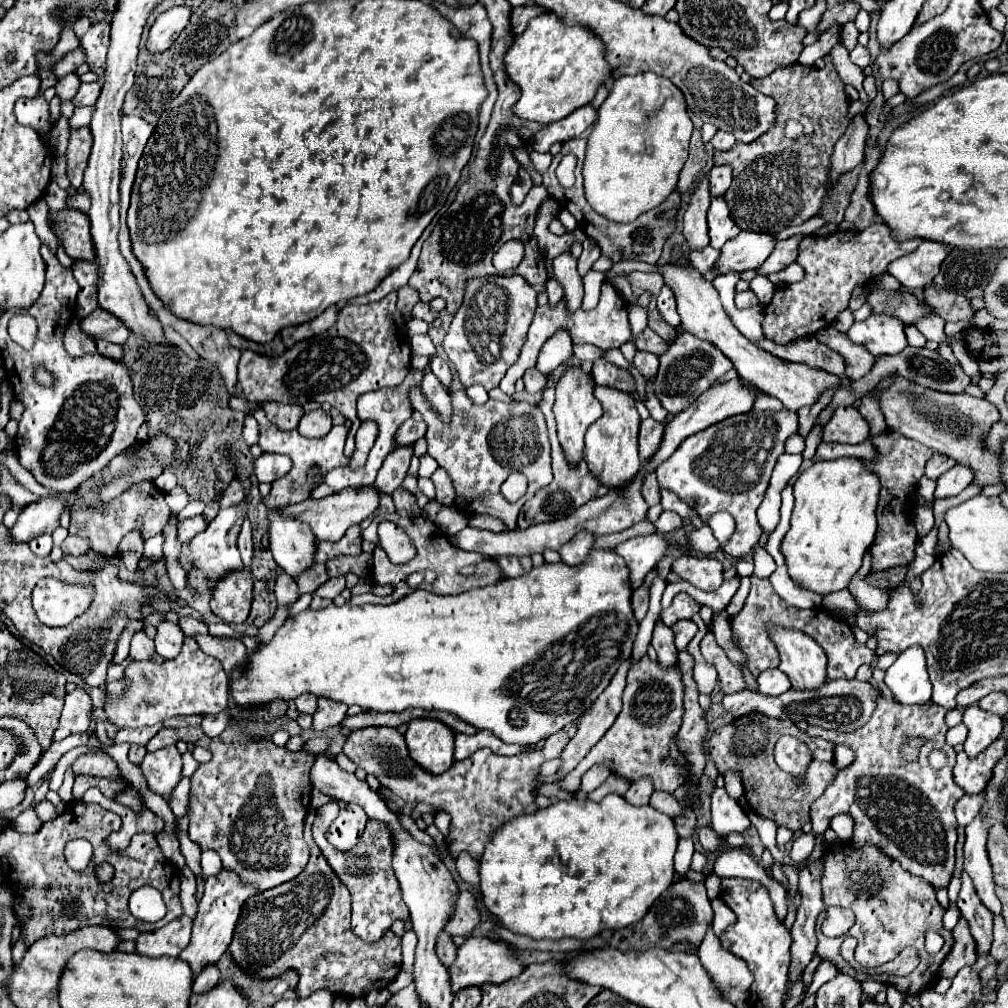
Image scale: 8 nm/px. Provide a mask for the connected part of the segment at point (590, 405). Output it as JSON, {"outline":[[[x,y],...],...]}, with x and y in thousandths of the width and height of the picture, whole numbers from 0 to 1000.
{"outline":[[[563,366],[561,372],[553,378],[553,396],[549,402],[549,410],[553,418],[553,434],[559,443],[561,455],[566,463],[572,463],[572,459],[578,455],[578,445],[580,445],[578,436],[584,422],[588,422],[598,412],[598,404],[588,392],[588,382],[590,380],[578,366]]]}

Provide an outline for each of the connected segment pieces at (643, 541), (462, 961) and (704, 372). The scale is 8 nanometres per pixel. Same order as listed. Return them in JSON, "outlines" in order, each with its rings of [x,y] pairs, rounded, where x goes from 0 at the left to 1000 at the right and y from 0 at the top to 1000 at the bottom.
{"outlines":[[[[636,531],[628,533],[610,543],[610,549],[616,551],[624,563],[624,582],[632,584],[638,580],[640,570],[654,559],[656,551],[662,547],[662,537],[654,531]]],[[[463,930],[453,941],[453,949],[445,959],[447,983],[453,985],[461,979],[479,979],[481,975],[501,975],[519,963],[517,951],[497,934],[487,934],[483,930]]],[[[676,330],[670,340],[654,354],[654,370],[650,376],[650,394],[662,406],[662,410],[672,412],[680,408],[703,382],[707,382],[715,372],[727,366],[727,360],[703,338],[691,336],[686,330]]]]}

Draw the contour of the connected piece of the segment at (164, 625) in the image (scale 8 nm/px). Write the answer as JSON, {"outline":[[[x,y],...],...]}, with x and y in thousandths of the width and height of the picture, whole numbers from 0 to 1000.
{"outline":[[[160,616],[156,620],[156,630],[154,630],[154,642],[156,648],[162,654],[172,654],[178,650],[180,640],[182,640],[182,626],[176,618],[168,618],[168,616]]]}

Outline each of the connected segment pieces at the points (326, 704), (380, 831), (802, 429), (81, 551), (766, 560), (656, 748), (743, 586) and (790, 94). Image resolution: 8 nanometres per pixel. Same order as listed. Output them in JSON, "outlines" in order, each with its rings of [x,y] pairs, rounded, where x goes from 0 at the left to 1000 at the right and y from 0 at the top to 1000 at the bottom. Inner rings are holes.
{"outlines":[[[[316,693],[316,701],[311,709],[311,723],[320,725],[332,719],[338,719],[338,715],[342,713],[342,705],[344,705],[344,699],[340,697],[330,697],[328,693]]],[[[332,795],[314,803],[313,816],[311,816],[311,834],[316,838],[318,846],[322,848],[322,852],[326,854],[326,858],[330,860],[330,864],[336,868],[336,872],[342,876],[342,880],[346,882],[346,886],[350,890],[348,924],[356,932],[360,932],[364,936],[372,936],[374,932],[380,930],[382,924],[386,924],[386,920],[392,912],[402,914],[406,910],[406,904],[398,892],[394,870],[390,868],[390,860],[388,860],[390,834],[386,832],[386,824],[382,824],[382,820],[378,820],[378,816],[364,814],[362,826],[360,826],[358,834],[354,836],[354,840],[350,840],[350,844],[346,844],[344,848],[338,848],[338,844],[330,844],[330,840],[326,840],[326,836],[322,832],[322,824],[326,822],[326,816],[330,816],[330,813],[334,811],[334,805],[336,805],[336,801]]],[[[814,392],[814,400],[811,400],[811,402],[807,402],[807,404],[797,404],[797,406],[793,406],[791,408],[791,412],[793,412],[793,432],[799,436],[799,432],[807,426],[807,422],[809,422],[809,416],[811,416],[811,412],[814,410],[814,404],[818,404],[818,400],[822,400],[822,396],[824,396],[826,392]]],[[[68,531],[63,541],[61,541],[61,547],[64,551],[84,551],[88,549],[88,537],[84,533],[76,533],[76,531]]],[[[759,543],[751,544],[748,549],[747,561],[749,566],[747,571],[761,574],[771,563],[767,554],[760,547]]],[[[642,650],[636,652],[622,670],[622,682],[618,686],[618,703],[608,721],[594,733],[594,737],[578,751],[578,755],[555,777],[557,783],[570,787],[576,777],[576,769],[588,759],[600,759],[606,767],[630,775],[644,771],[650,785],[668,787],[682,771],[682,765],[670,757],[664,749],[664,737],[672,729],[678,713],[678,676],[674,660],[658,664]]],[[[745,572],[735,573],[734,582],[725,594],[723,602],[721,602],[721,610],[723,610],[723,614],[727,614],[727,612],[729,612],[729,610],[731,610],[737,603],[744,584],[744,574]]],[[[822,57],[818,61],[818,68],[791,62],[772,67],[763,76],[747,78],[745,84],[751,90],[769,98],[769,124],[747,142],[729,142],[723,150],[707,152],[709,164],[727,166],[727,182],[717,197],[735,229],[773,231],[779,225],[795,223],[813,209],[816,197],[822,193],[822,158],[828,140],[838,132],[844,116],[838,82]],[[783,122],[791,122],[795,130],[783,132]]]]}

